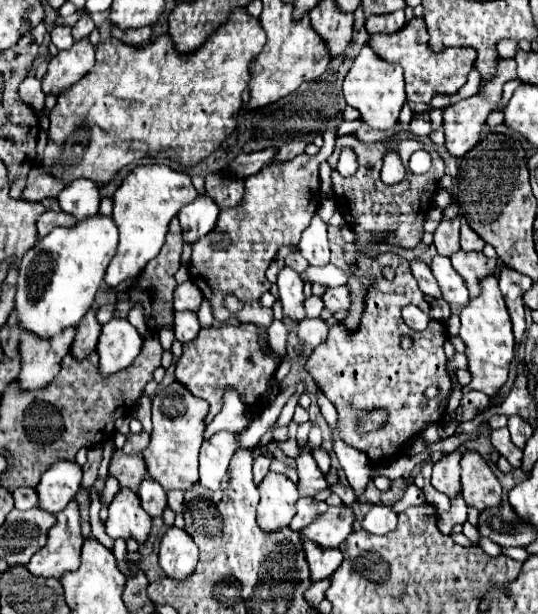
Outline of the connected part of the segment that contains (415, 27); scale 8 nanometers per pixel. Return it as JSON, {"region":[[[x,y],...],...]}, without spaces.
{"region":[[[412,17],[404,25],[404,29],[392,35],[376,33],[370,37],[368,43],[382,59],[402,65],[406,79],[406,97],[414,105],[428,105],[436,95],[454,95],[466,83],[468,71],[476,61],[476,51],[468,47],[456,47],[456,49],[432,53],[432,49],[428,47],[428,35],[422,17]]]}

